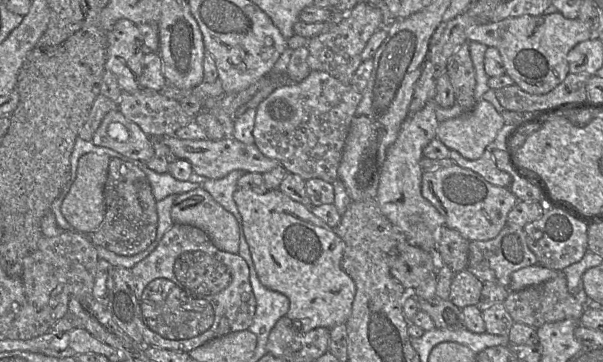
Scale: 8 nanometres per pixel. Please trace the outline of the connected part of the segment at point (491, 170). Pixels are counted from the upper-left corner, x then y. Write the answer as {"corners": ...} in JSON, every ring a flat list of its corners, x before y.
{"corners":[[487,149,482,157,477,160,465,159,458,152,450,150,449,158,456,165,479,174,494,186,509,188,512,183,512,177,497,167,491,150]]}

